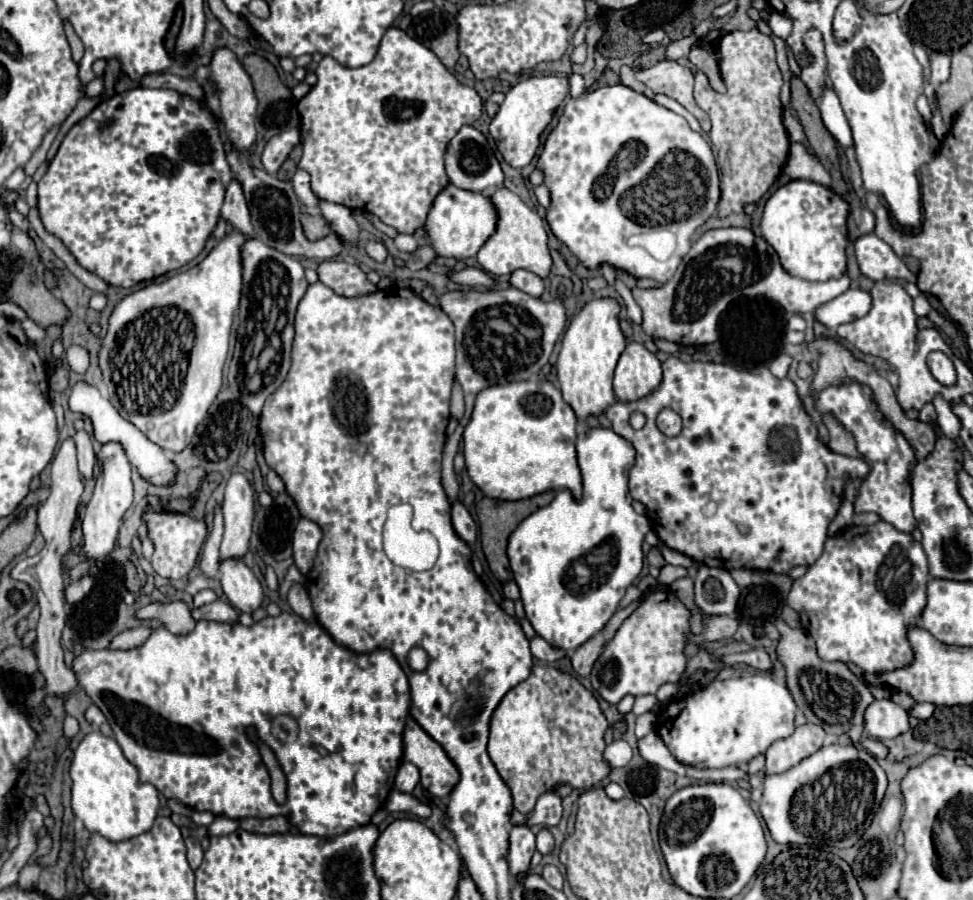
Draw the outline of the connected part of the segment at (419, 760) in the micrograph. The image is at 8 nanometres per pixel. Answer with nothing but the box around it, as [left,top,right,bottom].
[403,716,459,798]

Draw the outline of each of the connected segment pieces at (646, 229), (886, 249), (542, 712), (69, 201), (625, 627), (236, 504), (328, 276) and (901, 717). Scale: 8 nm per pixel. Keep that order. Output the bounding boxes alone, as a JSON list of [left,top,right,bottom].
[[537,84,719,284],[854,233,915,282],[487,666,611,816],[39,88,231,288],[591,590,689,704],[219,472,255,560],[317,260,379,298],[865,700,911,740]]

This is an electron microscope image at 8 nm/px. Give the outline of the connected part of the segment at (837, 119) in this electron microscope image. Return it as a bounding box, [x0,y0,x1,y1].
[819,88,853,148]

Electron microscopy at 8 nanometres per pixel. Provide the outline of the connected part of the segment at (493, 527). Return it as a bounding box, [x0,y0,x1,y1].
[477,492,555,582]

